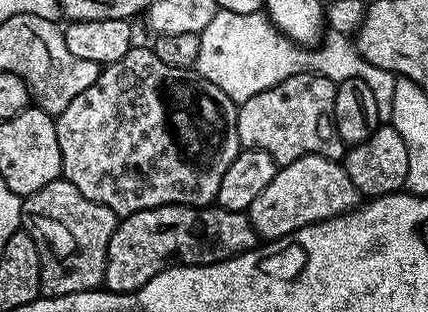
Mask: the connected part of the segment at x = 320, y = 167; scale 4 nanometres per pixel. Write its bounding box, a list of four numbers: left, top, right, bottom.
[245,155,360,241]

